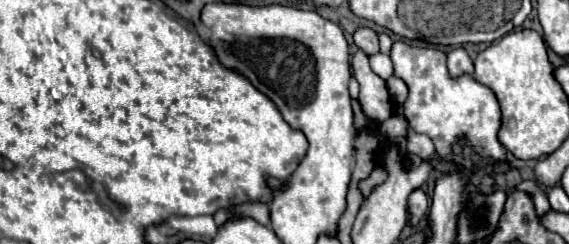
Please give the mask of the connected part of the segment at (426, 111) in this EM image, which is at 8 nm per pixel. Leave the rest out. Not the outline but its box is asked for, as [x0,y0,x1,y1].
[390,41,506,159]

